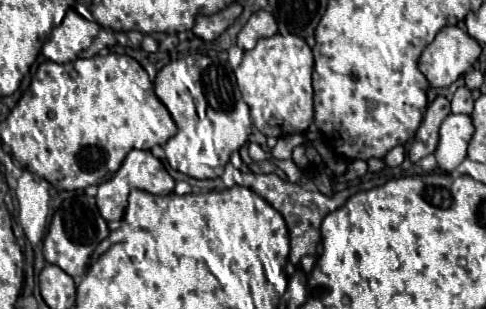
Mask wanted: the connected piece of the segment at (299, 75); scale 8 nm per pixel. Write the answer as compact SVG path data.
M274 34L262 38L254 50L246 50L236 80L244 102L250 106L250 118L264 136L288 136L306 132L314 120L314 92L312 92L314 56L310 46L296 36Z

